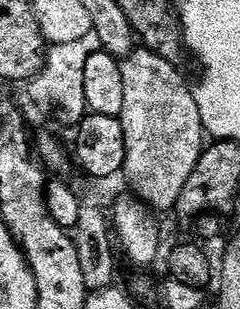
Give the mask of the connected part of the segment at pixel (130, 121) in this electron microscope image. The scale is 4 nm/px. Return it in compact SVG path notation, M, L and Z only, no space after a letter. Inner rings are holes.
M143 46L121 59L120 70L125 93L120 121L126 138L122 176L133 195L165 214L175 209L206 142L195 91L188 86L177 65Z

